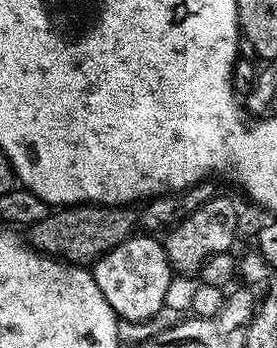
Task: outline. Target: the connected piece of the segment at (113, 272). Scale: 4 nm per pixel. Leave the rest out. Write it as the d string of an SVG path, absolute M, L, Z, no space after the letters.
M132 235L117 247L109 250L104 257L94 262L93 272L97 287L101 287L101 295L109 299L109 307L113 307L120 321L154 322L155 316L164 305L168 304L167 292L171 289L173 270L167 252L163 249L163 241L151 235Z

